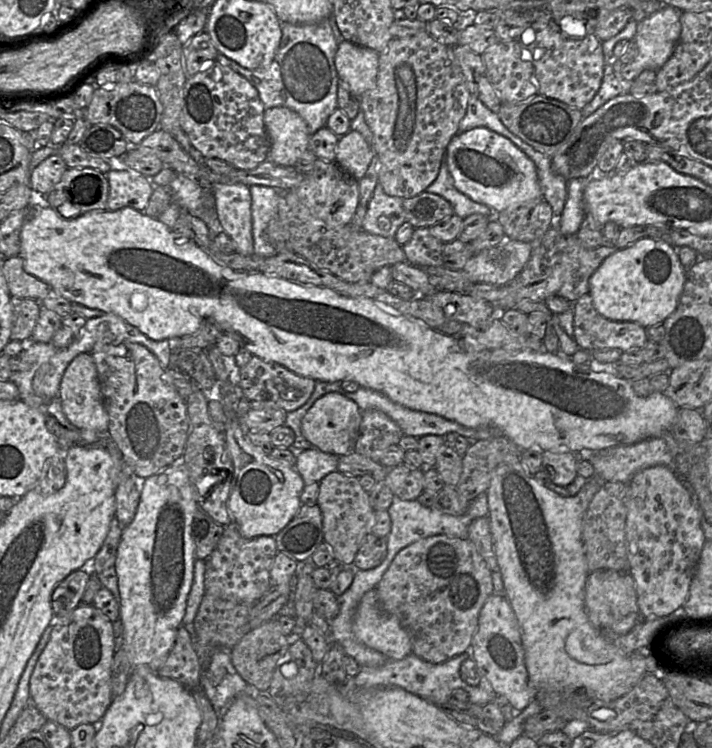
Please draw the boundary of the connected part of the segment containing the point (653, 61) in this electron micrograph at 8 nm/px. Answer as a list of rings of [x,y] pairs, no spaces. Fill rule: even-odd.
[[[666,5],[638,22],[633,39],[637,45],[637,54],[631,63],[624,65],[622,68],[621,73],[624,78],[622,82],[624,84],[634,81],[644,70],[659,70],[668,61],[681,34],[681,13],[682,11],[679,9]]]

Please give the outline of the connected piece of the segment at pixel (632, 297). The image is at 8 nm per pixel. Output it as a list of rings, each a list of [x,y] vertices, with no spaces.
[[[645,237],[608,256],[590,277],[588,294],[595,309],[605,318],[635,322],[648,328],[663,323],[677,308],[686,280],[686,270],[680,262],[677,248],[670,242]]]

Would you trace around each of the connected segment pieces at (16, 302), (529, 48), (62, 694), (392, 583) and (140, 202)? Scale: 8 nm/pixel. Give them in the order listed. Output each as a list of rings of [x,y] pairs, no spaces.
[[[11,296],[13,322],[10,340],[26,342],[32,340],[32,333],[39,318],[41,303],[29,298]]]
[[[537,19],[527,23],[517,37],[533,62],[538,94],[556,99],[580,112],[598,92],[604,73],[602,41],[592,26],[584,25],[586,34],[582,38],[573,38],[564,33],[553,19]]]
[[[52,600],[52,609],[54,614],[55,626],[51,631],[50,638],[41,652],[35,668],[32,672],[30,678],[29,693],[31,698],[31,703],[45,716],[48,721],[57,723],[67,730],[71,731],[81,724],[93,724],[99,722],[103,715],[105,714],[107,708],[113,700],[112,689],[111,689],[111,666],[112,659],[115,653],[115,639],[114,639],[114,628],[113,622],[111,622],[105,615],[102,614],[100,610],[91,605],[79,605],[73,611],[66,611],[64,605],[56,603]]]
[[[434,535],[420,539],[401,549],[376,587],[378,600],[385,613],[394,617],[406,630],[412,654],[434,664],[466,652],[477,629],[480,611],[493,594],[492,571],[466,538]]]
[[[129,169],[110,170],[106,176],[109,182],[108,210],[124,207],[138,211],[146,209],[154,189],[150,178]]]

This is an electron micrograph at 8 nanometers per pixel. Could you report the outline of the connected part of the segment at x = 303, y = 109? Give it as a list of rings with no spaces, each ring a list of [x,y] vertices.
[[[332,12],[329,19],[315,24],[297,25],[282,23],[282,38],[279,48],[272,63],[267,67],[249,70],[221,53],[218,53],[216,60],[245,77],[257,89],[265,110],[274,107],[286,107],[298,113],[307,123],[311,137],[317,130],[326,126],[329,116],[338,108],[337,92],[339,76],[334,64],[334,58],[338,44],[343,40],[345,39],[336,25]]]

